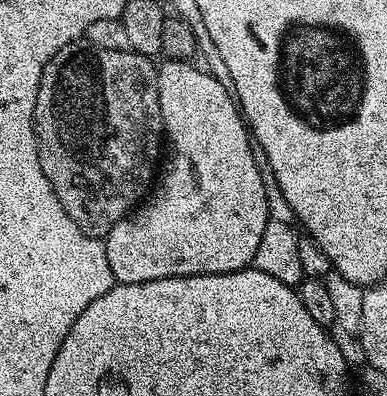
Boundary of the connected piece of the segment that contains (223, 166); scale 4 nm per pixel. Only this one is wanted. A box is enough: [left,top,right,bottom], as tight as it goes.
[104,59,271,284]

